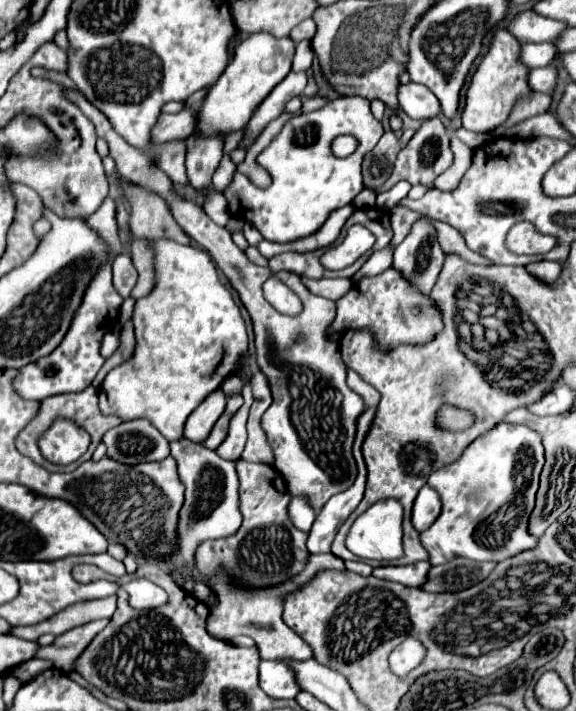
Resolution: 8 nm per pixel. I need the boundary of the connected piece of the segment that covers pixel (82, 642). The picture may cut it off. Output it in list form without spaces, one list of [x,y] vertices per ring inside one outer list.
[[[96,620],[96,622],[88,622],[84,626],[76,626],[60,636],[56,636],[54,644],[40,648],[34,658],[42,658],[42,660],[50,660],[58,670],[62,672],[70,672],[72,662],[82,654],[82,650],[92,642],[92,638],[106,626],[106,620]]]

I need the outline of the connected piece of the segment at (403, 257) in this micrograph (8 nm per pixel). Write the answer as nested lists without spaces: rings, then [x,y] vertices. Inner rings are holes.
[[[428,216],[416,220],[410,234],[394,250],[394,268],[404,274],[422,294],[430,294],[444,262],[444,252],[436,242],[436,228]]]

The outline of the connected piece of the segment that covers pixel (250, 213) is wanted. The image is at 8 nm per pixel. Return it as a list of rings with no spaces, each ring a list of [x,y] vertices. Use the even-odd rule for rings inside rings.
[[[340,96],[322,110],[288,120],[258,156],[258,164],[272,176],[270,188],[260,190],[244,174],[236,172],[228,188],[224,188],[228,212],[256,226],[262,238],[270,242],[294,242],[314,234],[332,210],[350,204],[362,190],[362,158],[378,144],[382,134],[382,122],[372,116],[370,102],[360,96]],[[338,134],[350,134],[358,140],[356,152],[348,158],[336,158],[330,152],[330,142]]]

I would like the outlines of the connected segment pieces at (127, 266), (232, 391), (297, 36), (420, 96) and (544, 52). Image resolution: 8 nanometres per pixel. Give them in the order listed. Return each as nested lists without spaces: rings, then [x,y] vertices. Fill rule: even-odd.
[[[126,252],[118,254],[116,260],[114,260],[114,268],[112,270],[114,270],[114,288],[118,290],[118,294],[122,298],[128,298],[130,290],[136,284],[136,278],[138,278],[136,268],[134,268],[134,264],[130,260],[130,254],[126,254]]]
[[[236,375],[229,376],[222,384],[221,388],[226,398],[241,394],[244,382]]]
[[[308,18],[308,20],[304,20],[304,22],[300,22],[294,30],[292,30],[292,40],[294,42],[300,42],[300,40],[312,40],[312,34],[316,32],[316,24],[314,24],[314,20],[312,18]]]
[[[414,82],[398,86],[398,104],[410,118],[416,120],[426,120],[440,112],[438,98],[426,86]]]
[[[522,44],[520,46],[520,62],[528,68],[542,68],[548,66],[556,56],[554,44]]]

